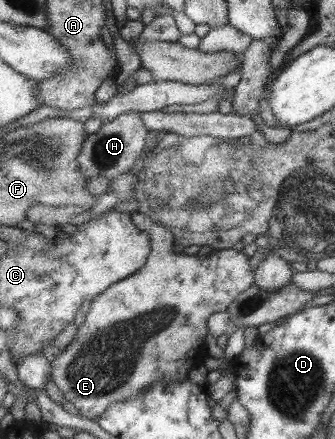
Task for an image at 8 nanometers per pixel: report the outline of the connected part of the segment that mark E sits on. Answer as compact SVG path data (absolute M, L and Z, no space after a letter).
M136 211L131 213L129 218L139 230L142 230L149 236L150 253L148 253L144 266L131 276L112 284L107 289L104 289L104 292L92 298L89 309L84 316L84 321L77 328L73 340L66 346L64 352L55 356L50 362L51 380L62 393L64 400L71 402L79 410L80 416L86 419L95 420L101 412L104 412L104 408L108 404L112 404L116 400L128 400L132 396L138 396L140 392L144 392L155 380L184 380L188 371L200 363L203 360L203 356L207 356L205 347L205 336L207 335L206 318L212 312L224 312L238 294L253 284L254 274L248 265L248 256L244 255L243 252L237 252L230 248L222 249L219 252L214 251L206 257L183 255L182 253L175 254L173 252L173 235L164 229L162 225L157 225L154 221L147 220L146 216Z

